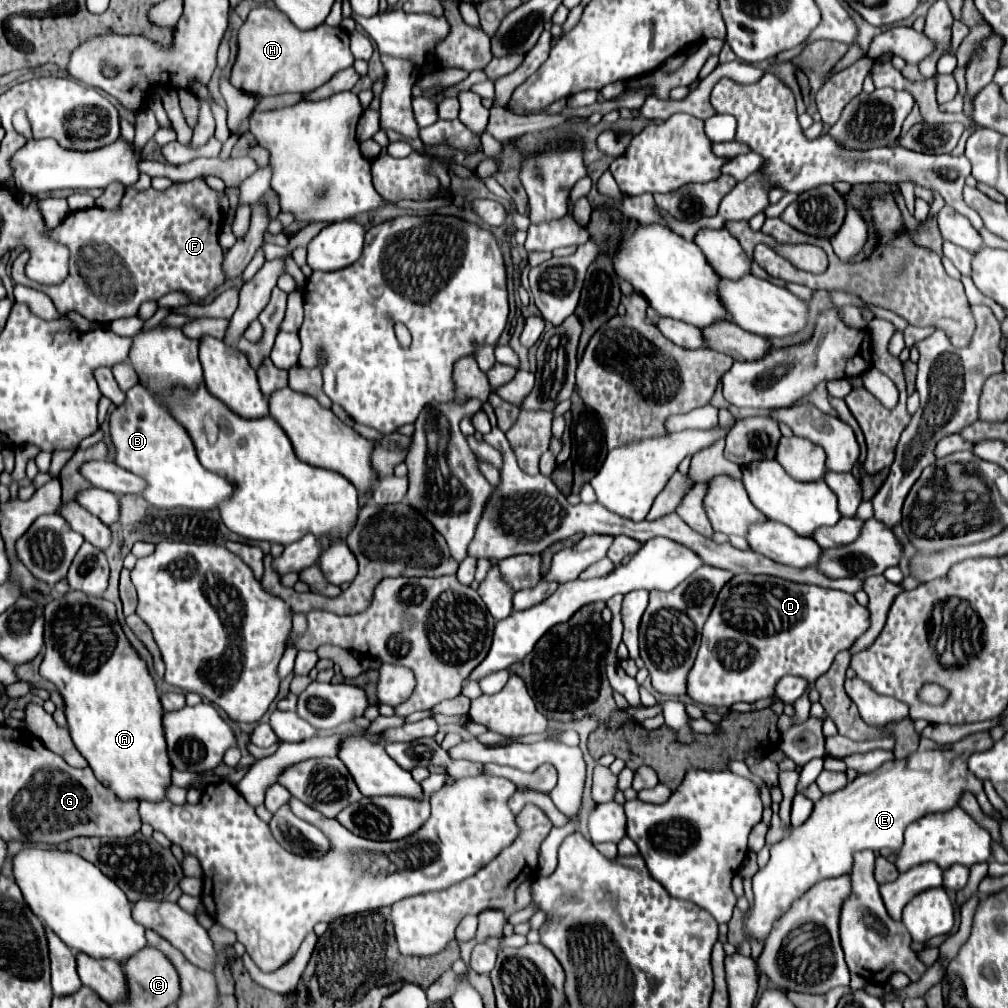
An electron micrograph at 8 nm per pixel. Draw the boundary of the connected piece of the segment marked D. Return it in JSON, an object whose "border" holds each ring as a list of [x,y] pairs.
{"border":[[[735,574],[719,592],[717,602],[703,626],[703,640],[693,668],[687,674],[687,696],[709,708],[729,708],[735,702],[757,702],[771,698],[779,678],[791,674],[809,680],[811,684],[825,674],[835,654],[849,650],[851,644],[871,626],[869,610],[863,608],[855,596],[839,590],[819,586],[795,584],[775,576]]]}

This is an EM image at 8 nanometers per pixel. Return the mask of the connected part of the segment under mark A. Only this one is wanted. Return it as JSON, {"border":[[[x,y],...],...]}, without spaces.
{"border":[[[67,592],[65,598],[49,602],[45,606],[45,658],[41,662],[41,676],[53,682],[65,698],[65,716],[73,744],[89,762],[95,778],[111,788],[119,800],[163,802],[173,772],[163,730],[163,708],[145,662],[133,652],[117,624],[115,604],[83,592]]]}

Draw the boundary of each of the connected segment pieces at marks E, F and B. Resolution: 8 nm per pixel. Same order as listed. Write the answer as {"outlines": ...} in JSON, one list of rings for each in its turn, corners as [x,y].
{"outlines":[[[[991,732],[971,734],[955,744],[937,744],[933,740],[921,738],[919,752],[915,752],[915,756],[911,756],[911,758],[907,756],[907,760],[895,760],[895,764],[883,764],[875,772],[861,774],[853,782],[849,782],[845,788],[825,794],[819,802],[815,802],[815,808],[813,808],[813,814],[809,816],[809,820],[805,824],[801,824],[799,828],[793,828],[787,838],[783,838],[781,842],[771,846],[771,860],[752,878],[752,890],[755,898],[753,898],[753,906],[743,916],[743,926],[747,930],[747,942],[753,942],[753,940],[765,942],[775,920],[779,920],[791,908],[791,904],[795,900],[799,900],[811,886],[815,886],[817,882],[821,882],[825,878],[849,874],[853,868],[855,852],[861,852],[867,848],[871,848],[871,850],[889,848],[889,850],[897,852],[903,846],[903,832],[911,822],[917,822],[919,818],[923,818],[925,814],[931,814],[931,812],[951,810],[953,806],[957,806],[957,800],[965,790],[975,794],[981,810],[987,816],[995,818],[997,822],[1003,822],[1001,816],[995,814],[995,808],[991,806],[991,802],[987,800],[987,796],[983,792],[983,782],[977,780],[975,776],[971,776],[971,772],[967,770],[967,762],[965,762],[973,750],[987,750],[991,746],[993,746]]],[[[201,178],[173,184],[167,190],[135,190],[133,186],[127,186],[121,202],[121,212],[109,212],[101,208],[71,212],[57,228],[47,232],[51,240],[61,242],[71,252],[69,276],[61,284],[45,286],[29,280],[25,276],[25,264],[29,260],[27,250],[21,252],[13,262],[13,280],[17,284],[45,292],[61,314],[75,310],[83,318],[101,324],[109,324],[119,318],[131,318],[137,314],[143,302],[159,300],[169,292],[183,292],[189,298],[189,304],[201,304],[211,292],[227,282],[227,272],[223,266],[225,252],[217,242],[217,234],[221,228],[221,210],[217,198],[219,192],[211,190]]],[[[135,386],[129,392],[127,404],[115,408],[109,424],[117,454],[115,462],[149,484],[147,492],[143,492],[149,504],[157,508],[183,506],[193,510],[217,510],[221,502],[235,494],[235,486],[225,476],[201,466],[189,432],[171,416],[169,408],[155,396],[149,396],[143,386]]]]}

